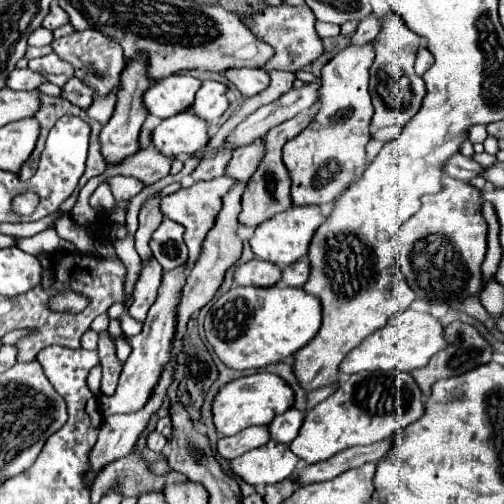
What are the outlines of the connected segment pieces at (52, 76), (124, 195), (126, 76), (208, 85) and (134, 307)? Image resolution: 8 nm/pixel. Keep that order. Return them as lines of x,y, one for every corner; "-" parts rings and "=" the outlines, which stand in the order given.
55,53
39,57
39,59
31,59
29,69
39,71
41,75
47,77
49,83
55,83
59,87
63,87
75,75
73,67
69,63
65,63
63,59
59,59
=
123,175
111,177
111,179
107,179
107,183
111,185
111,191
113,191
115,201
131,199
131,197
135,197
143,189
143,183
141,181
133,179
133,177
123,177
=
141,55
141,59
135,59
133,63
129,63
129,67
123,71
121,75
121,87
117,93
117,107
113,117
109,119
109,123
103,127
101,131
101,151
107,163
117,163
121,159
125,159
127,155
133,155
139,151
137,147
137,139
139,139
139,129
147,117
145,107
141,107
141,95
151,87
151,83
145,79
145,57
=
203,81
191,109
197,117
201,117
203,121
209,123
209,121
219,119
227,107
229,107
227,87
217,81
=
151,259
149,263
143,263
143,271
133,289
133,303
129,307
129,315
133,319
141,323
145,321
149,307
155,303
157,289
161,285
161,277
163,277
163,269
155,259

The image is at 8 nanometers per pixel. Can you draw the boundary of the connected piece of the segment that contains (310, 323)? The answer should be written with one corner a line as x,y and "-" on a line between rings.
231,287
225,295
221,295
205,315
205,337
213,345
215,355
231,369
245,371
245,369
261,369
265,365
277,363
283,357
293,355
301,347
305,347
319,331
321,325
321,303
305,293
303,289
293,287

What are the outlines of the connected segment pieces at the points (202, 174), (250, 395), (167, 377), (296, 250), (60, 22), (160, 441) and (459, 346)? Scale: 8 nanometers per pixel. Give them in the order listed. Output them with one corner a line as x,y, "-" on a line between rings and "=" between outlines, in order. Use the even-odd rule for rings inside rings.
221,149
215,155
201,159
201,163
193,171
193,179
195,181
209,181
209,179
225,175
225,169
231,159
231,151
233,149
=
255,373
247,377
239,377
225,387
221,387
213,399
213,423
219,435
237,435
245,427
253,425
269,425
275,415
285,413
293,405
293,391
285,381
273,373
=
171,357
171,363
169,363
169,367
165,367
165,371
163,371
161,383
157,385
157,391
153,393
153,399
149,399
149,405
145,405
141,411
137,411
137,413
133,413
133,415
113,415
113,417
105,417
105,419
103,419
103,427
101,427
101,431
99,431
99,441
95,443
95,447
93,447
91,453
89,453
89,473
85,475
85,483
87,483
89,487
93,485
95,477
99,475
99,471
101,471
105,465
109,465
109,463
113,463
115,459
121,459
121,457
125,457
125,455
129,455
129,453
133,451
139,433
145,429
149,417
159,409
159,405
161,405
161,401
163,401
163,397
165,397
165,391
167,391
169,383
171,383
173,365
175,365
175,359
=
291,207
289,211
283,211
281,215
275,215
273,219
267,219
261,223
261,227
255,229
255,235
251,237
249,245
255,253
255,257
263,261
271,261
275,265
291,265
299,261
303,255
307,255
311,237
315,235
317,227
323,223
323,215
319,207
=
53,1
53,3
51,3
51,11
49,11
49,15
43,19
43,27
49,29
49,31
55,31
57,27
63,27
65,23
69,23
67,13
59,7
57,1
=
153,431
153,433
147,435
147,447
153,449
155,453
161,453
163,447
165,447
165,443
167,443
167,439
161,433
157,433
157,431
=
455,321
445,329
445,341
447,341
445,351
433,355
433,359
425,367
419,367
419,369
411,371
413,379
417,381
417,385
419,385
421,393
423,393
423,399
427,399
431,395
431,385
435,381
449,379
449,377
455,377
455,375
463,375
463,373
479,367
479,365
489,363
489,359
491,359
491,345
477,333
475,327
465,325
461,321

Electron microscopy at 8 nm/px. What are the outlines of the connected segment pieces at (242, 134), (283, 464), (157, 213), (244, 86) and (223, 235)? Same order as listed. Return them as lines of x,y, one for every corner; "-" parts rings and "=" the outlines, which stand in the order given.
319,79
313,83
307,83
301,89
291,89
289,93
281,95
277,101
259,107
255,113
251,113
237,129
227,137
227,147
241,147
251,143
257,137
263,137
269,129
275,125
311,109
319,101
=
269,441
265,447
257,447
233,459
229,467
245,483
253,487
265,487
291,477
297,461
299,459
291,453
289,445
=
153,195
147,199
147,203
139,211
139,229
135,233
135,249
141,261
149,261
149,257
153,257
149,249
149,241
155,229
161,225
161,221
163,221
163,215
159,209
159,195
=
227,69
223,71
227,81
235,85
241,95
251,97
269,85
269,75
263,69
=
235,183
235,185
229,189
229,193
223,197
223,207
221,207
221,211
219,211
219,215
217,215
217,221
215,221
215,225
211,227
211,231
207,233
207,237
205,237
205,241
203,241
203,249
201,249
201,255
199,255
197,263
195,263
193,269
189,271
187,283
185,283
185,287
183,287
183,297
181,297
181,303
179,303
179,311
177,311
177,319
179,319
179,321
177,321
177,335
175,335
173,355
181,349
181,337
183,337
183,333
185,333
185,325
187,325
189,317
213,299
217,287
219,287
221,281
223,281
225,271
241,257
241,239
239,239
239,235
237,235
237,227
239,227
237,217
239,217
239,213
241,213
241,195
243,195
245,187
247,187
247,183

